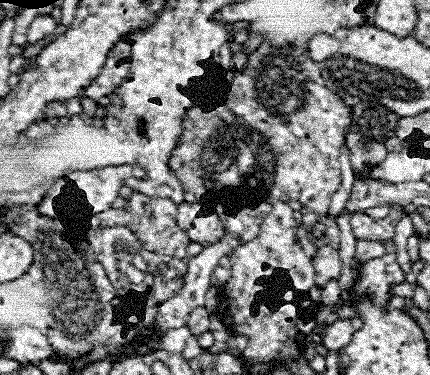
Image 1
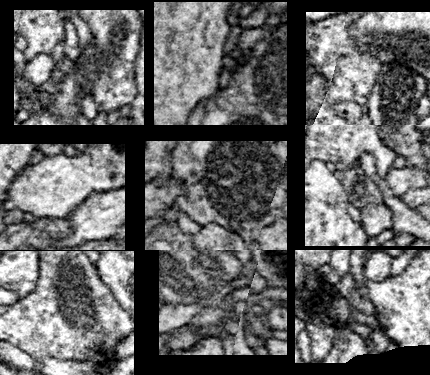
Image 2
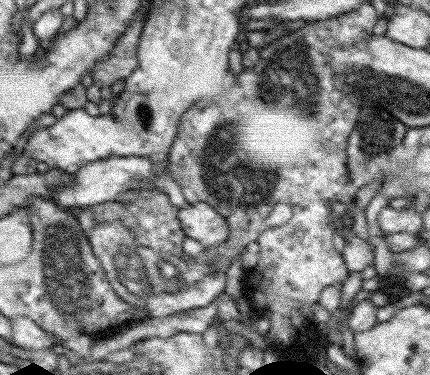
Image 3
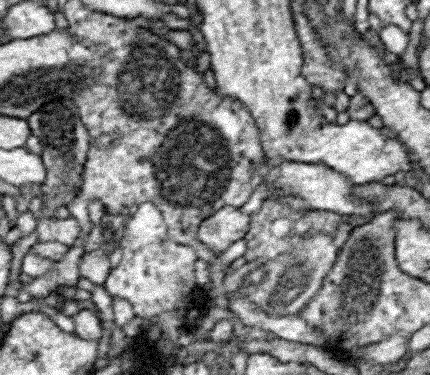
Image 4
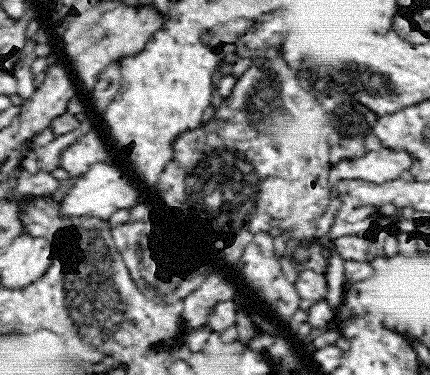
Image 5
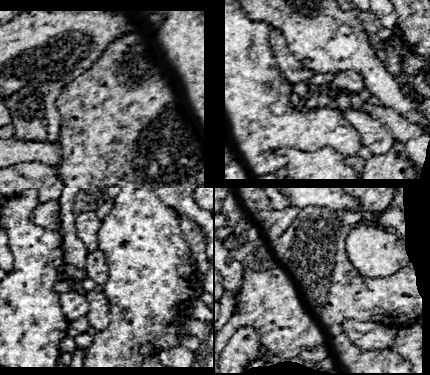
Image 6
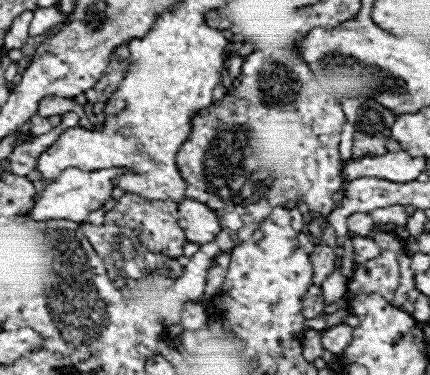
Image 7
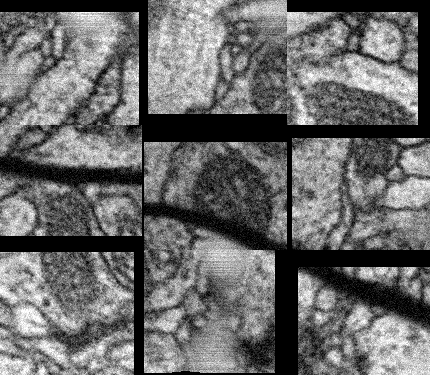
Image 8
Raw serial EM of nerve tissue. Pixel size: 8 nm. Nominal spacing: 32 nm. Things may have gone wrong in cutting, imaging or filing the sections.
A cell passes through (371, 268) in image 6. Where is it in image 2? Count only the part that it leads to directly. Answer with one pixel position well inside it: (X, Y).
(18, 270)

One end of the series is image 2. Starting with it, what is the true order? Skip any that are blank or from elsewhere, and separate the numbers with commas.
2, 4, 3, 8, 1, 5, 7, 6

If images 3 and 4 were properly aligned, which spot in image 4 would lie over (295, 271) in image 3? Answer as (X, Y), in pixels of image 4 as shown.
(158, 286)

